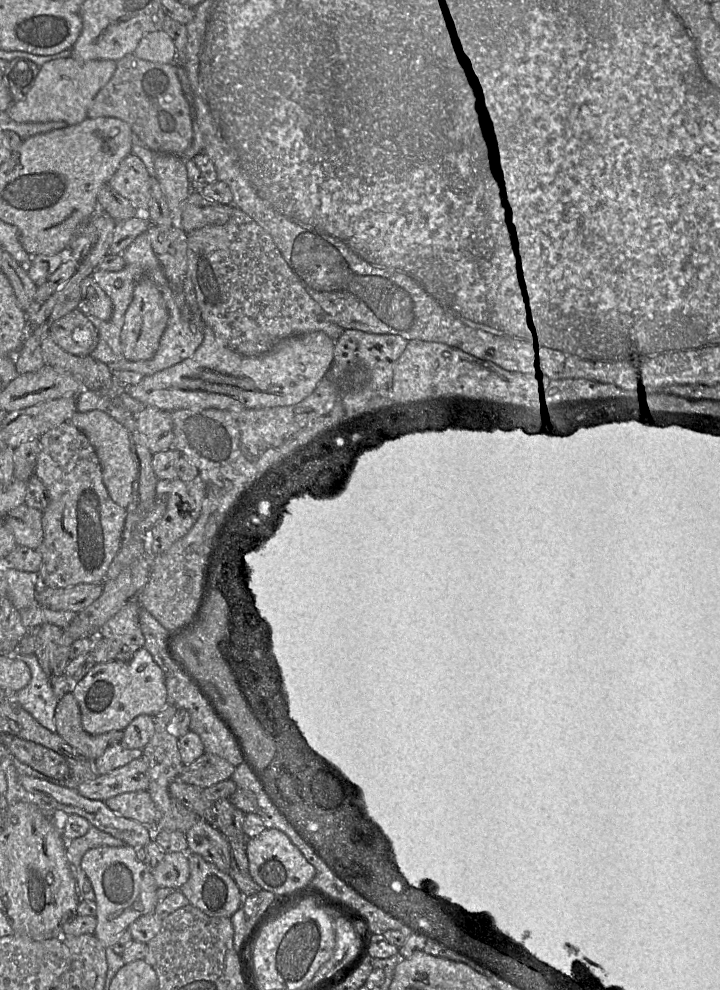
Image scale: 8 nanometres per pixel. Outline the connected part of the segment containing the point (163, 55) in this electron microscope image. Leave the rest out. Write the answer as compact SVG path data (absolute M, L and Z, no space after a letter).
M163 30L147 33L139 41L134 55L139 59L160 64L172 64L175 59L175 45Z

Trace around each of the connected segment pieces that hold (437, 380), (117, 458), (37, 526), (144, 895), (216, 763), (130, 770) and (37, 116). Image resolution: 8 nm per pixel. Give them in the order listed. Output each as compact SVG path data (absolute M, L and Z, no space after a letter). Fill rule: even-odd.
M412 340L408 341L393 368L392 401L402 403L429 397L462 395L535 406L543 403L544 393L547 394L559 379L567 378L508 371L443 343Z
M77 410L69 422L83 432L94 447L101 465L103 483L109 496L116 504L126 508L131 502L132 485L137 476L137 466L131 453L127 429L101 410L85 413Z
M26 503L8 512L5 526L14 535L17 545L37 549L43 541L43 512Z
M99 846L88 850L81 866L89 878L95 893L97 925L94 935L106 947L112 947L129 925L139 917L154 913L159 903L157 885L151 869L141 862L134 847Z
M205 752L189 765L184 765L178 779L200 788L208 788L232 777L235 766L215 754Z
M142 756L106 774L97 775L95 779L80 784L77 790L83 797L105 802L122 793L146 791L148 787L148 763Z
M72 56L44 63L25 99L13 102L7 114L18 123L64 121L76 125L88 118L88 109L97 93L110 81L117 67L113 60L78 61Z

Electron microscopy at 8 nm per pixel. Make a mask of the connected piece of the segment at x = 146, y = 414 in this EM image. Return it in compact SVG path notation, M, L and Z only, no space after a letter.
M146 406L135 418L137 429L152 455L173 447L175 436L171 412Z

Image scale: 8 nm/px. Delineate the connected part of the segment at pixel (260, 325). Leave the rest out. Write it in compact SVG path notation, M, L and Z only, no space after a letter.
M233 207L229 220L220 226L208 225L191 231L187 234L187 272L190 277L200 310L200 315L204 323L213 329L215 334L222 339L225 344L233 351L246 357L253 357L268 352L280 340L290 337L303 335L310 332L324 332L331 339L336 340L343 329L336 325L330 317L321 309L321 307L307 294L304 288L296 279L295 275L283 259L281 253L275 246L271 237L258 226L247 214Z

